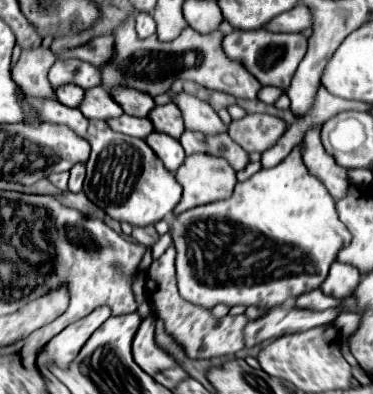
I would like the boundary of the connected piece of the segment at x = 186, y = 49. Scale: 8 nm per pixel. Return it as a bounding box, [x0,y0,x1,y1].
[101,17,261,99]

